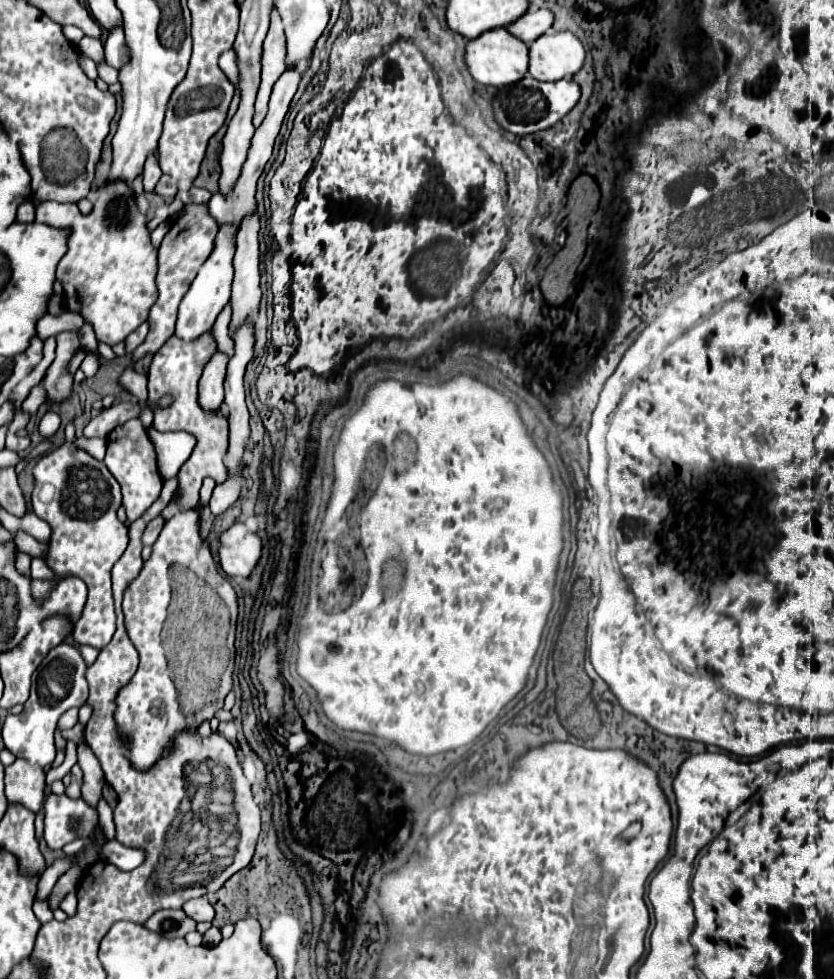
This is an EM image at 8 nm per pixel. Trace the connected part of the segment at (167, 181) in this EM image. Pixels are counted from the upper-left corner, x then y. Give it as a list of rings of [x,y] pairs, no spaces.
[[[162,174],[162,178],[158,180],[154,192],[156,192],[158,196],[162,196],[162,198],[166,198],[166,196],[174,196],[174,194],[176,194],[176,182],[174,182],[170,176]]]

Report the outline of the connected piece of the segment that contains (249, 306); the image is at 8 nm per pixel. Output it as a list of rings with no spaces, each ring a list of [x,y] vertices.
[[[258,214],[248,216],[242,222],[242,228],[236,238],[236,256],[234,256],[234,282],[232,282],[232,322],[230,332],[238,328],[250,316],[256,320],[258,304],[262,296],[260,288],[260,250],[258,250]]]

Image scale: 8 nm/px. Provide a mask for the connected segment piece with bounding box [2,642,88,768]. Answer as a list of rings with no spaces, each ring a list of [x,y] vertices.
[[[62,642],[48,652],[48,656],[42,660],[42,664],[34,672],[32,692],[28,702],[24,704],[24,710],[18,716],[6,716],[6,722],[2,726],[2,740],[16,758],[30,760],[32,764],[38,764],[40,768],[54,762],[56,758],[54,728],[58,718],[68,708],[74,708],[74,706],[80,708],[88,700],[88,684],[86,684],[84,672],[86,672],[86,664],[74,644]]]

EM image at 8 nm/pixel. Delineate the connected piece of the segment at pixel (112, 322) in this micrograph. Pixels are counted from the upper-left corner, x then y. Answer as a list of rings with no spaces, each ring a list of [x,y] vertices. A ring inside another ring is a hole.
[[[110,182],[110,184],[100,186],[98,190],[100,190],[100,198],[96,200],[94,210],[92,210],[88,216],[84,216],[84,214],[78,210],[78,206],[76,206],[76,204],[42,202],[40,206],[36,206],[36,220],[34,220],[34,222],[48,224],[48,226],[54,226],[54,228],[68,228],[68,230],[70,230],[70,240],[68,240],[66,256],[62,256],[62,260],[58,262],[58,268],[56,268],[56,278],[64,284],[64,294],[66,294],[68,310],[82,314],[82,316],[84,316],[84,320],[86,320],[86,322],[90,322],[90,324],[94,326],[96,338],[98,338],[98,340],[102,340],[102,342],[106,342],[108,346],[114,346],[114,344],[118,344],[118,342],[124,342],[124,340],[126,340],[126,336],[128,336],[130,332],[134,332],[142,322],[146,322],[148,312],[150,312],[150,306],[156,302],[158,292],[156,292],[156,282],[154,282],[154,278],[156,278],[156,268],[158,268],[158,258],[156,258],[156,256],[158,256],[158,250],[156,250],[156,248],[152,246],[152,242],[150,242],[150,232],[148,232],[148,228],[146,228],[146,218],[140,214],[138,206],[136,206],[136,202],[134,202],[134,198],[132,198],[132,188],[130,188],[128,184],[124,184],[124,182]]]

